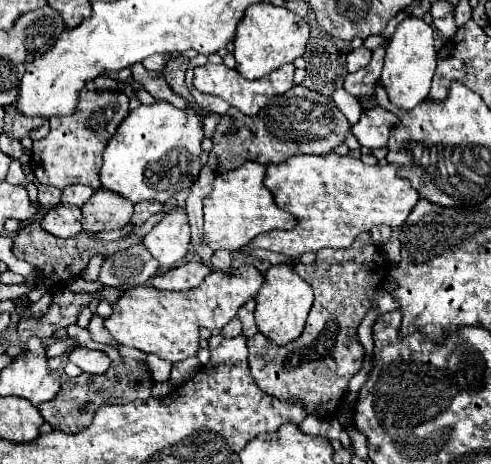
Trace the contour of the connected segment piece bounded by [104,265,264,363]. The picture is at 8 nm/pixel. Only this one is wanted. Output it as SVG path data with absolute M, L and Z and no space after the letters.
M242 265L232 277L210 273L196 289L186 291L162 291L152 285L132 287L126 289L112 305L112 315L104 319L104 327L120 345L176 363L196 355L202 327L210 331L222 329L232 321L238 309L258 293L262 283L264 275L256 267Z

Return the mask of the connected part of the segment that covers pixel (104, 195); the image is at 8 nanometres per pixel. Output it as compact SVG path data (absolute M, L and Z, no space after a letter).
M98 189L86 205L82 205L82 227L88 233L100 231L114 231L122 229L130 223L134 213L134 205L128 199Z

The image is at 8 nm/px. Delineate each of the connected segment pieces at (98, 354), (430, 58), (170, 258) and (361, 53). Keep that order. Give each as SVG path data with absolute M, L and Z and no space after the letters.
M76 347L68 359L78 365L84 373L90 375L102 375L106 373L108 365L110 365L110 357L104 351L96 351L96 349L86 349L86 347Z
M406 17L398 27L394 37L388 43L386 57L384 57L384 69L382 69L382 83L388 91L390 101L396 107L402 109L414 109L418 103L422 103L430 93L430 83L436 69L436 41L434 31L424 19L418 17Z
M172 207L164 213L162 221L144 237L146 249L162 267L174 267L182 261L190 245L190 225L184 207Z
M364 45L358 47L358 49L352 49L352 51L348 53L348 71L354 73L354 71L358 71L358 69L364 69L364 67L370 63L370 55L372 55L372 51L366 49Z

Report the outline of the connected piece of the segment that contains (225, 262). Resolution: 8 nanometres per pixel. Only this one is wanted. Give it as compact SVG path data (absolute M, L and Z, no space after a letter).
M218 249L218 251L214 251L214 255L212 255L212 265L220 267L220 269L230 267L230 265L232 265L232 253L230 253L228 249Z

